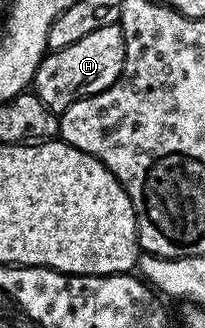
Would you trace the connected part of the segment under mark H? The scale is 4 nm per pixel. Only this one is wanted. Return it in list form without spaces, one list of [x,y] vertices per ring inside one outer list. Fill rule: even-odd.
[[[119,23],[106,25],[106,29],[94,29],[94,33],[74,41],[74,45],[66,45],[66,49],[48,51],[40,60],[31,86],[34,88],[34,94],[50,110],[59,113],[74,105],[74,101],[110,89],[110,85],[114,85],[114,81],[118,81],[122,73],[125,57],[126,45]]]

